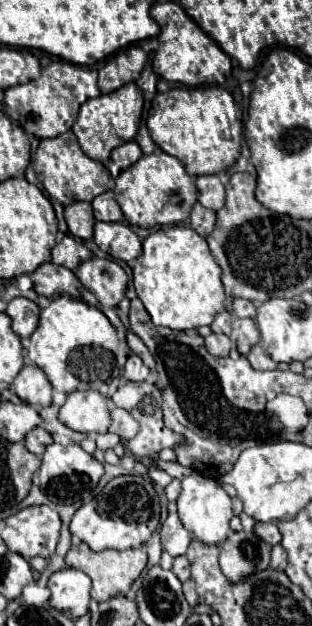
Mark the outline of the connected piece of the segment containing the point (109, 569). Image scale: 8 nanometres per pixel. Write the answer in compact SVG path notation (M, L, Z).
M76 540L72 544L72 548L66 554L66 566L82 570L84 574L90 576L92 580L92 600L96 602L104 602L112 596L118 594L126 594L132 586L132 582L140 576L140 572L146 568L147 553L142 548L136 550L102 550L102 552L94 552L88 548L88 544Z

